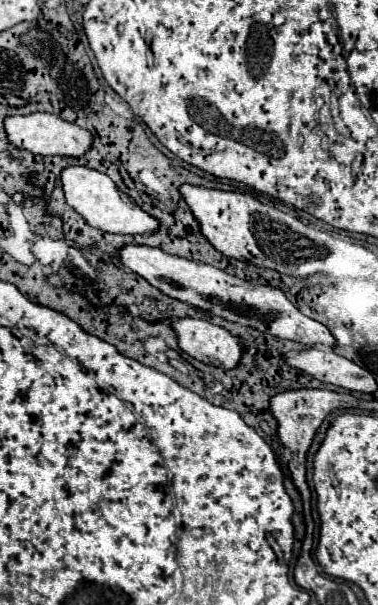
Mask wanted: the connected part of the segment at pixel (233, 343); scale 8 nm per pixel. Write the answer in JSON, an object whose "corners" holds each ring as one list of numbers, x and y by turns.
{"corners":[[191,317,173,321,173,329,177,333,179,347,187,355,221,369,239,367,245,347,241,345,241,339,231,335,227,329,205,319]]}

